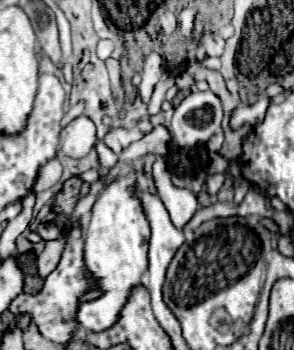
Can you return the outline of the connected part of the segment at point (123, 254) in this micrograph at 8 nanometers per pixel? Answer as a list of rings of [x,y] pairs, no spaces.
[[[137,174],[117,178],[105,188],[91,212],[91,222],[85,232],[85,270],[95,280],[95,288],[101,292],[99,298],[81,302],[77,308],[77,324],[85,332],[109,330],[121,318],[121,308],[127,304],[131,290],[141,284],[141,276],[147,270],[147,248],[149,248],[149,222],[143,214],[139,200],[133,196]]]

